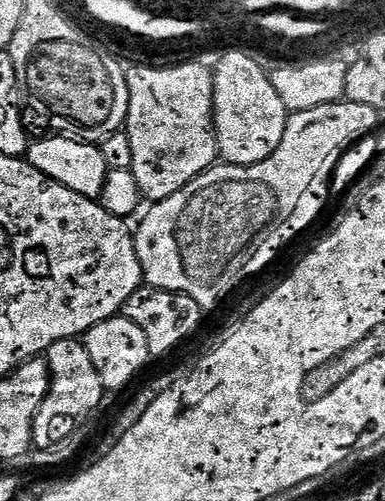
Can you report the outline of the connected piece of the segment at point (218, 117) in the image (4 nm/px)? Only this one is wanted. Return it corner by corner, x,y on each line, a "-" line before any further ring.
232,49
232,54
225,55
213,66
211,109
213,133
222,161
232,166
246,166
265,160
281,144
289,111
281,96
277,96
277,88
273,88
269,76
251,59
250,53
242,54
237,49

